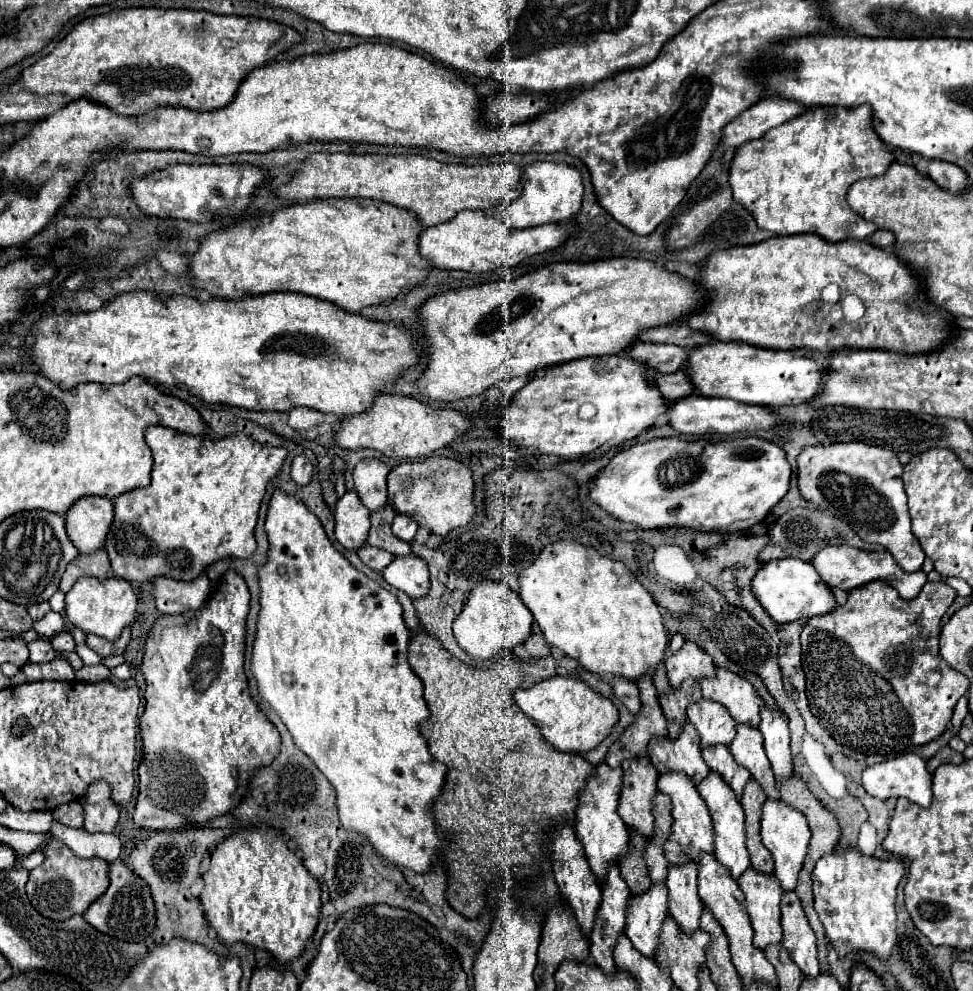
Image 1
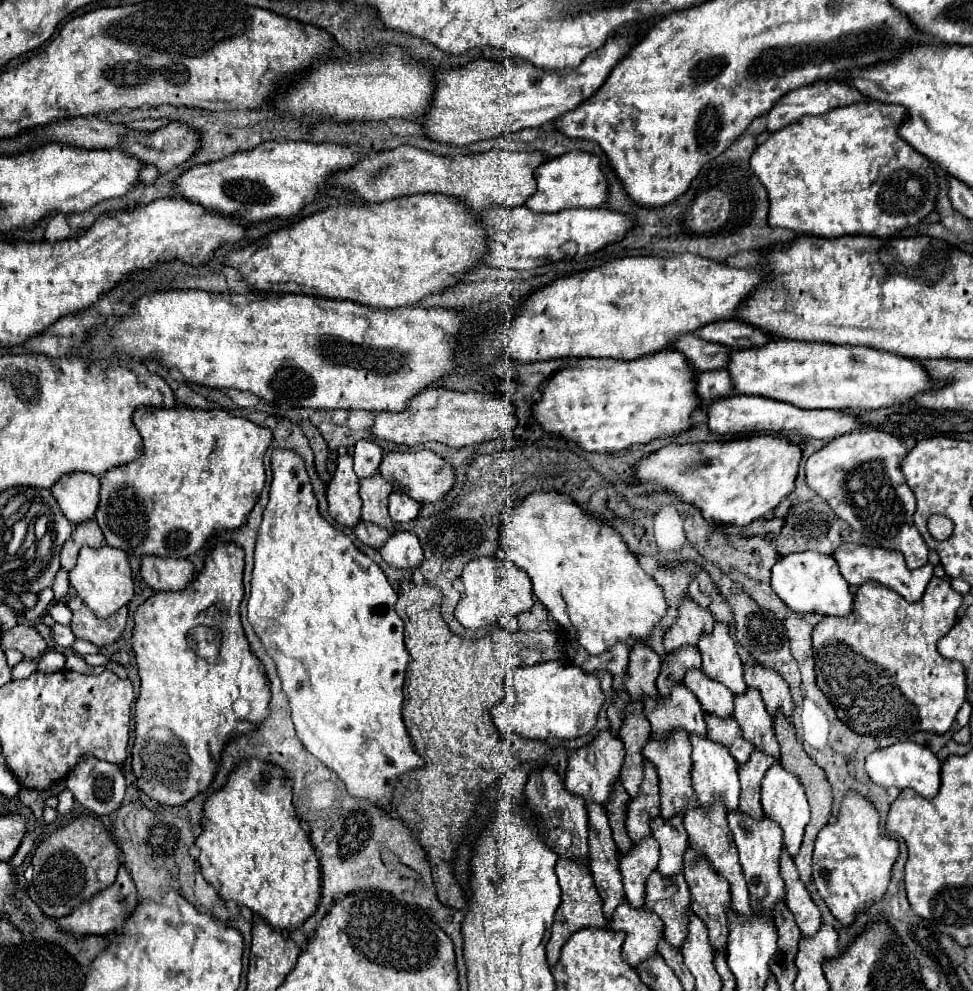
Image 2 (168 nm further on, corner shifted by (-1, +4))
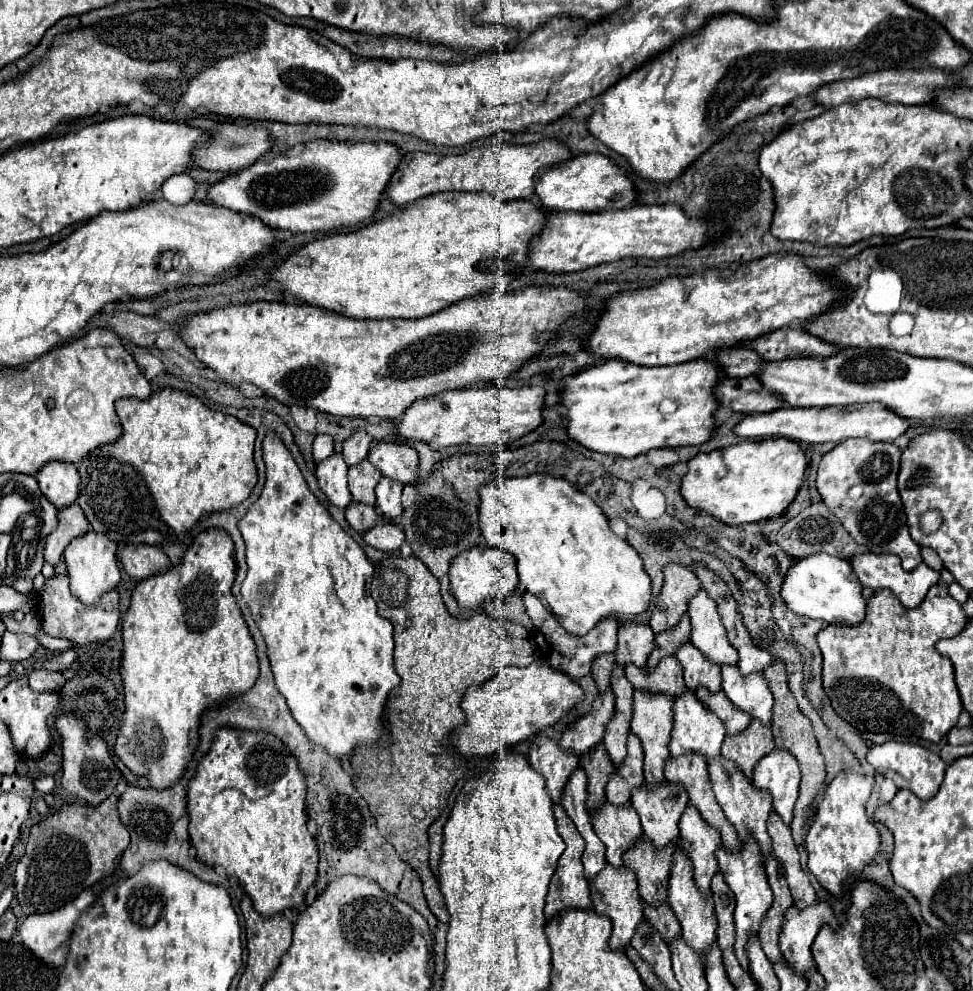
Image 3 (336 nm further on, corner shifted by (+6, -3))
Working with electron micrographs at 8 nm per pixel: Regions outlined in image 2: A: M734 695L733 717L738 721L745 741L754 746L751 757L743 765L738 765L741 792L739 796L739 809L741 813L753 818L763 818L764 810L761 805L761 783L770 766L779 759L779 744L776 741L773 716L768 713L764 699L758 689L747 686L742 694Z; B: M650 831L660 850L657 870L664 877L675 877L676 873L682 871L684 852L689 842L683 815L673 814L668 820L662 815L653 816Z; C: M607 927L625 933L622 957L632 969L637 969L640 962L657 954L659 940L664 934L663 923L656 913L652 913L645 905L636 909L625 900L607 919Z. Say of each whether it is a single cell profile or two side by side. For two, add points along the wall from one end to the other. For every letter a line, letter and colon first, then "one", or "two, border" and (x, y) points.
A: two, border (754, 747), (772, 754), (777, 759)
B: one
C: one

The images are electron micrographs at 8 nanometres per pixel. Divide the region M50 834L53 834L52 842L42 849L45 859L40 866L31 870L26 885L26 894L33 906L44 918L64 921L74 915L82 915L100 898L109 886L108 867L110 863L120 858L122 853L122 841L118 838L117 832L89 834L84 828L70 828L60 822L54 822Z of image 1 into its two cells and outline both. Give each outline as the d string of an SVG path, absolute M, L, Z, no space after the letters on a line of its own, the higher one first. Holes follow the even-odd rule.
M56 821L50 834L61 840L75 856L85 860L101 858L111 863L120 858L122 853L122 841L117 832L89 834L84 828L70 828Z
M58 838L47 843L42 852L45 854L45 859L40 866L31 870L26 894L33 909L44 918L64 921L74 915L82 915L97 898L107 891L110 863L101 858L90 858L90 860L79 858Z

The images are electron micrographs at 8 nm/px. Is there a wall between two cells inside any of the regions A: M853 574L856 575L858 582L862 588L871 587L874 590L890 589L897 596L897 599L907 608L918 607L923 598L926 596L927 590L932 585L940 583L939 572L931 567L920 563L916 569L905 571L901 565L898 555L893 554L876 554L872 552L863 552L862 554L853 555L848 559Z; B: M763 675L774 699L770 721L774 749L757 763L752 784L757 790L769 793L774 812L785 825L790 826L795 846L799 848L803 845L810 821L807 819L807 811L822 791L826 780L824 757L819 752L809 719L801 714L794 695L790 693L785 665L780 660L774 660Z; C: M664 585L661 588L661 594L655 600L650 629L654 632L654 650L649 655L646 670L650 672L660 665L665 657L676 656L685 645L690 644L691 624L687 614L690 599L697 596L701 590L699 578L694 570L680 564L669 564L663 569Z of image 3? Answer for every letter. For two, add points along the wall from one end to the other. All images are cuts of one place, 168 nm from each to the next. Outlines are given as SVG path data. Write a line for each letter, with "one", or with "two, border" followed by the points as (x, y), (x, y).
A: one
B: two, border (774, 748), (785, 749), (796, 761), (799, 769), (798, 799), (790, 826)
C: two, border (686, 613), (670, 631), (654, 634)

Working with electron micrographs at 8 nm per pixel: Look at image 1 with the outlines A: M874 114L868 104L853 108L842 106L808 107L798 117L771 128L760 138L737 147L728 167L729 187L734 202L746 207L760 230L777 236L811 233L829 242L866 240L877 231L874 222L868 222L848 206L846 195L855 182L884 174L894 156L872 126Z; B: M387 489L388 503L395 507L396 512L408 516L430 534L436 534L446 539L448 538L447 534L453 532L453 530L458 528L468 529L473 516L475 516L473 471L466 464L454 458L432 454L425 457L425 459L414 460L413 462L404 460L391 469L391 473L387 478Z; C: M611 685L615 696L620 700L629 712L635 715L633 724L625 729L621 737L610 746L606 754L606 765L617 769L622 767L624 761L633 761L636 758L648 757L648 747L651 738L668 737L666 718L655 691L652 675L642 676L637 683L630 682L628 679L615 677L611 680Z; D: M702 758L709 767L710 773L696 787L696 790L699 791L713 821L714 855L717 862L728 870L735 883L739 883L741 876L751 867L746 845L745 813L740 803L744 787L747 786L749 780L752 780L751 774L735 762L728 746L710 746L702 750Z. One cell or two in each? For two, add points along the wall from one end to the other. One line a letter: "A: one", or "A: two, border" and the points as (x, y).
A: one
B: one
C: two, border (636, 683), (641, 705), (636, 715)
D: two, border (710, 771), (715, 772), (723, 780), (739, 801)

